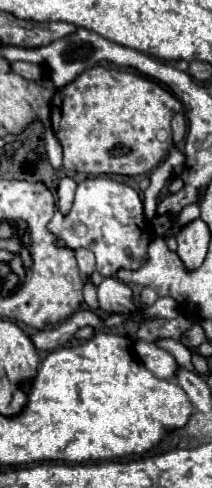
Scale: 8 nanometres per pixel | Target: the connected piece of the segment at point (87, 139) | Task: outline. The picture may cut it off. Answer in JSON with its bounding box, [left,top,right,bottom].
[50,66,182,176]

